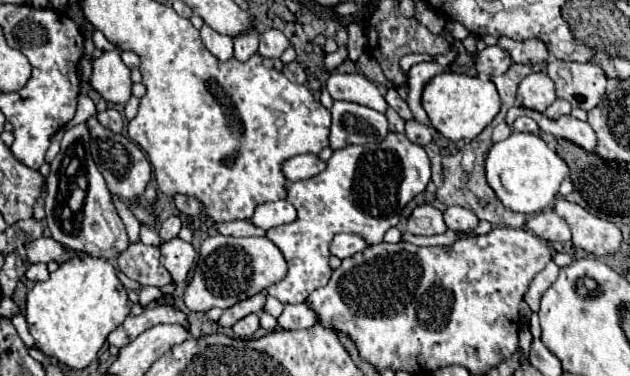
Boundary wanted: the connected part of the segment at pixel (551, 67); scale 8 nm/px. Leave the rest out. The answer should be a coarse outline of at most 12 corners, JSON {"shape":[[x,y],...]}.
{"shape":[[547,60],[555,94],[591,110],[605,98],[599,64]]}

